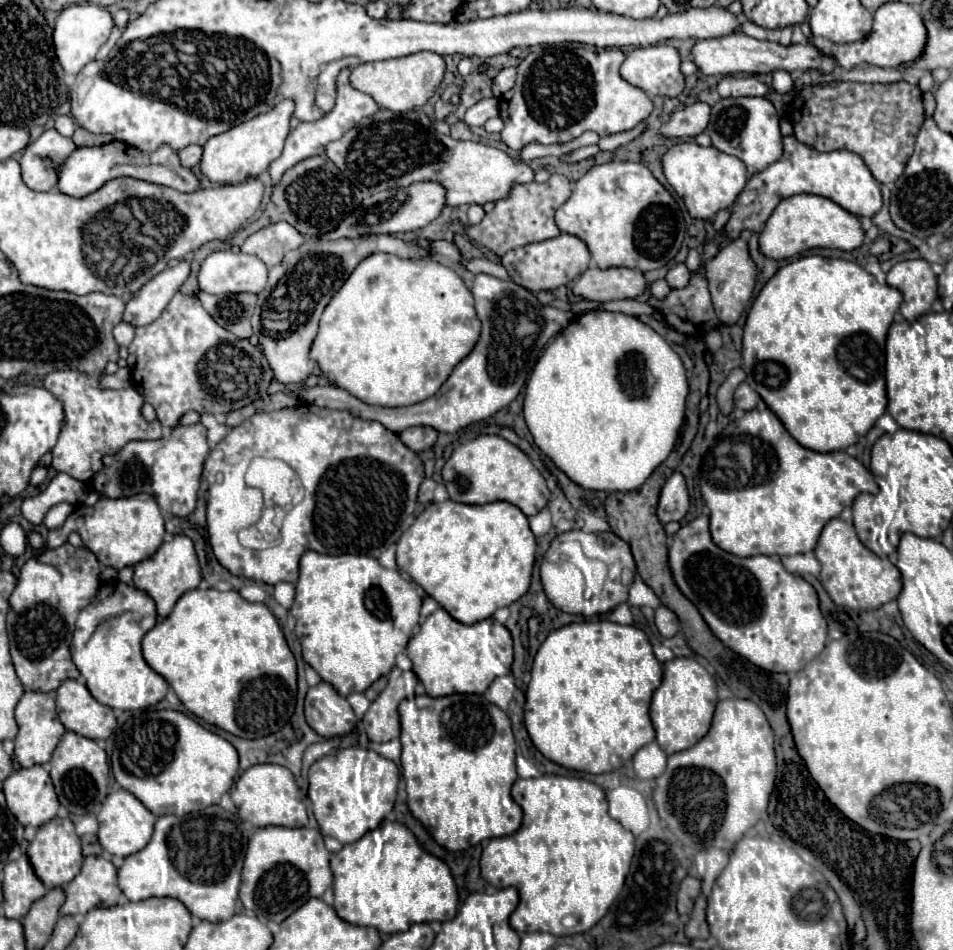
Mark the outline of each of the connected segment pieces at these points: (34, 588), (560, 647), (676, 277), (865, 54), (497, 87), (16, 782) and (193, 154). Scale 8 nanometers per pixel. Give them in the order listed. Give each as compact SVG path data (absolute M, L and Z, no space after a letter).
M62 544L60 548L54 548L54 550L46 548L44 552L26 560L26 564L20 568L18 584L10 596L10 612L8 612L6 628L10 638L12 662L14 662L18 678L22 680L26 688L36 692L52 692L64 680L80 678L80 672L74 666L70 656L70 642L72 642L74 622L80 610L92 602L98 588L100 588L100 562L94 556L94 552L88 550L86 546L76 548L72 544Z
M610 620L568 624L550 632L534 658L532 680L526 690L524 724L534 746L552 762L580 772L604 774L610 772L610 754L630 760L638 748L654 740L648 708L652 692L660 682L662 664L656 660L652 644L640 628Z
M676 264L666 274L666 282L670 284L670 288L682 288L688 284L688 280L690 280L690 270L686 268L686 264Z
M886 2L874 14L872 32L862 42L858 40L852 44L834 46L832 56L846 70L850 70L862 62L882 66L882 68L896 68L902 62L916 60L922 54L924 44L926 44L926 28L924 28L924 22L922 22L916 6L904 4L904 2Z
M504 68L492 82L492 92L496 98L500 98L504 92L508 92L514 86L516 80L516 68Z
M44 766L20 768L4 780L10 812L24 826L42 826L58 814L58 800Z
M186 146L178 152L178 156L180 156L180 164L184 168L194 168L202 158L202 148L200 146Z

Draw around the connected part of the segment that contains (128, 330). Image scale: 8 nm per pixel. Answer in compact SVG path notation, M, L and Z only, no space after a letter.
M120 322L112 332L114 332L114 340L118 346L128 346L134 338L134 328L128 322Z

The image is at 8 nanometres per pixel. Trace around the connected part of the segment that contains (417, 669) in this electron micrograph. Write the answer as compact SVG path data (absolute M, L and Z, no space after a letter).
M438 608L428 618L420 616L419 626L418 634L408 642L406 654L412 660L412 670L424 684L428 696L482 694L494 678L510 674L512 636L508 628L494 618L468 626L454 620L444 608Z

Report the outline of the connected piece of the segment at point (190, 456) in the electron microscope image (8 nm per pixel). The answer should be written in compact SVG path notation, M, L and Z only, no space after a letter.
M202 424L176 426L170 436L158 440L128 442L118 454L104 458L104 470L92 476L90 488L102 492L106 498L128 498L132 494L152 494L160 510L174 516L188 516L196 508L202 464L208 456L206 428Z

